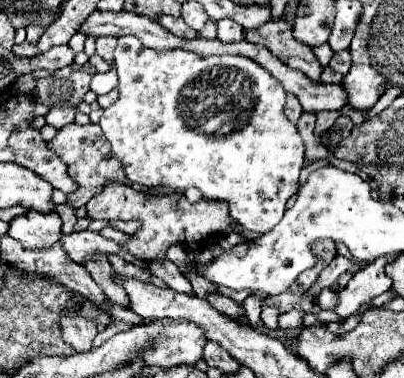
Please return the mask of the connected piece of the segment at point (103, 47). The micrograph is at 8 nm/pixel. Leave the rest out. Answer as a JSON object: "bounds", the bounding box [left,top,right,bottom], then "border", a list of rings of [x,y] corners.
{"bounds":[96,36,116,62],"border":[[[100,36],[100,38],[96,38],[96,54],[102,56],[106,62],[112,62],[114,46],[116,46],[116,38],[114,36]]]}

